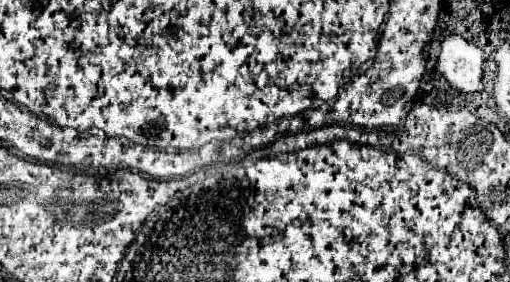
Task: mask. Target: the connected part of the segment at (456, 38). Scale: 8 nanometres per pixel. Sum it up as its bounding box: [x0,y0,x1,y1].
[438,35,484,93]

